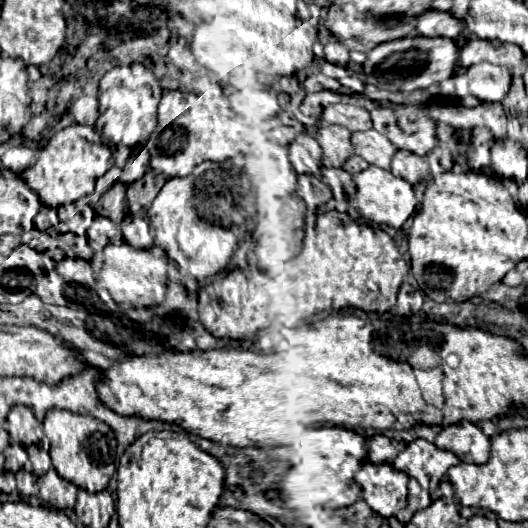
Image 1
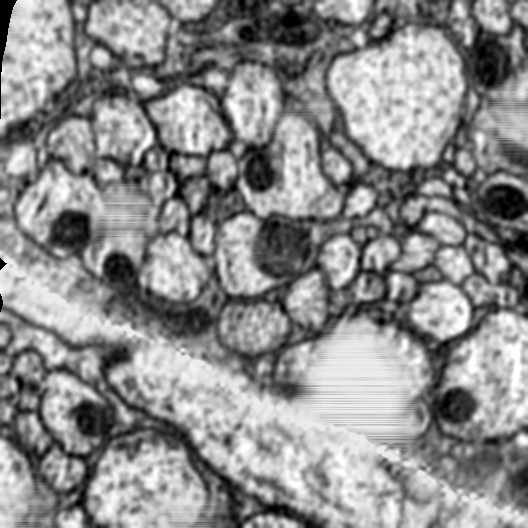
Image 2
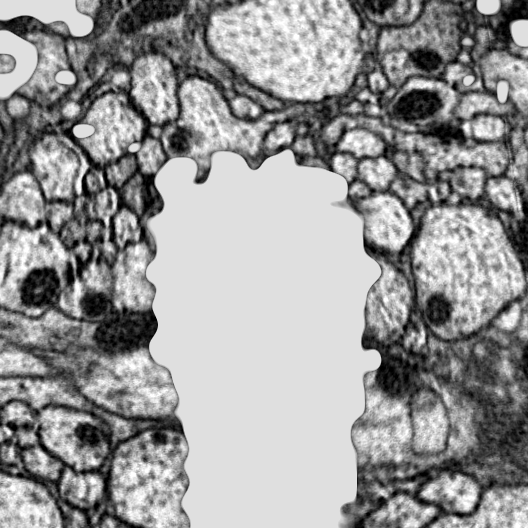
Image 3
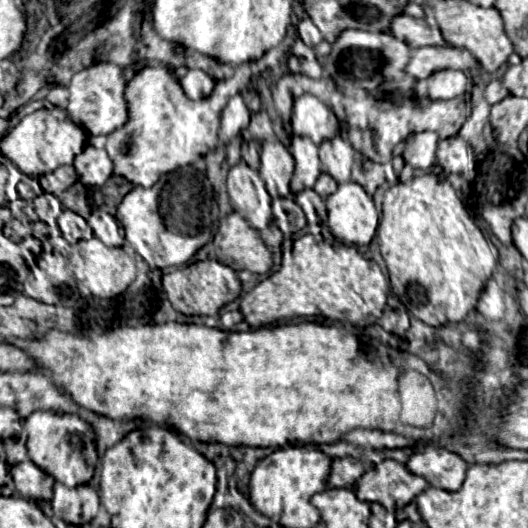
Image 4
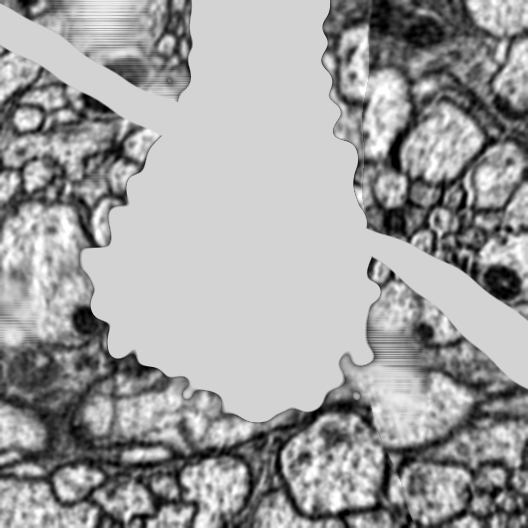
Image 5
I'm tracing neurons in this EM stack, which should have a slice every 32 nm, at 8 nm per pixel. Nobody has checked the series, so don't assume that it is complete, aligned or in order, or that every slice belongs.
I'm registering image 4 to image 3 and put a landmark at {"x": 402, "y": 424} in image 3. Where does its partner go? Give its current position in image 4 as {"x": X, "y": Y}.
{"x": 390, "y": 397}

